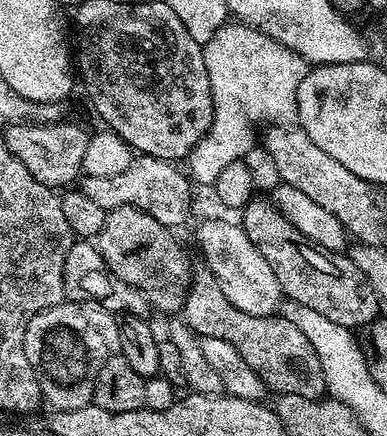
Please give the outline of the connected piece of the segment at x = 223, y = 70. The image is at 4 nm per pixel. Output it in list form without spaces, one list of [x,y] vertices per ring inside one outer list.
[[[236,20],[225,22],[203,49],[213,93],[213,123],[190,152],[187,174],[198,187],[209,188],[222,175],[223,168],[246,157],[245,150],[253,146],[253,122],[265,122],[270,127],[291,126],[298,121],[296,92],[311,66],[271,35]]]

